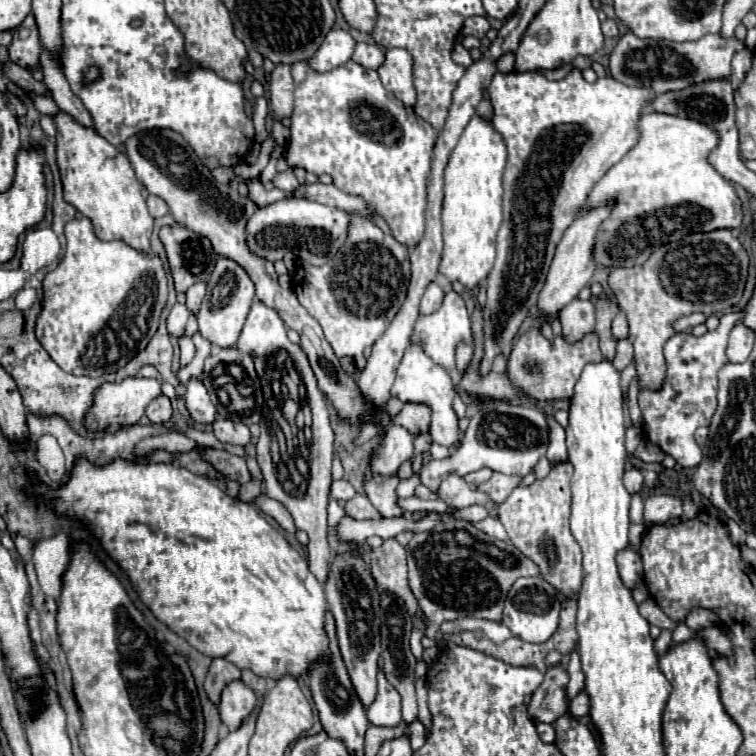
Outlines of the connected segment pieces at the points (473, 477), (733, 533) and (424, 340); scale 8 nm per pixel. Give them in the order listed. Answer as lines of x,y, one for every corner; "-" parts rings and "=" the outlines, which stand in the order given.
482,468
476,472
471,472
465,476
465,480
469,485
478,485
487,480
492,476
493,471
489,468
=
728,522
728,534
730,534
730,538
732,538
732,542
734,544
738,544
738,546
742,546
744,544
744,540
746,540
746,532
736,524
736,522
=
458,294
458,304
450,304
450,310
438,310
430,316
418,316
412,340
420,344
426,354
442,368
454,366
454,350
458,342
470,342
470,318
464,300

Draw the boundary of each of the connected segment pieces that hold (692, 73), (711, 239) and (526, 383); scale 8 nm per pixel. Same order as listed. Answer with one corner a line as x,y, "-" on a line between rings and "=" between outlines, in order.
626,32
610,54
610,74
622,84
648,86
656,94
664,94
710,80
730,80
730,60
734,52
744,48
744,40
722,38
720,34
706,34
696,42
664,42
640,40
632,32
=
714,230
706,234
690,234
674,244
664,244
662,248
654,250
650,258
634,268
612,268
608,276
608,284
618,300
618,306
628,316
630,334
628,340
634,344
634,356
636,356
636,370
640,376
642,388
660,388
664,374
666,374
666,362
662,356
664,342
674,334
672,324
682,318
684,314
702,312
706,316
710,314
724,314
732,306
738,304
744,292
744,284
748,278
748,254
744,246
738,242
738,238
732,236
730,230
=
530,328
520,338
514,340
512,352
506,362
506,374
512,386
516,386
526,398
536,402
558,402
570,400
574,396
574,384
586,364
602,362
602,350
598,344
598,334
590,332
578,342
568,342
564,336
544,338
538,328

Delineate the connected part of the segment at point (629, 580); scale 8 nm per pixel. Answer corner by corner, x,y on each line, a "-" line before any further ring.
630,544
622,552
618,552
616,564
626,588
632,588
636,582
642,580
642,560
640,554

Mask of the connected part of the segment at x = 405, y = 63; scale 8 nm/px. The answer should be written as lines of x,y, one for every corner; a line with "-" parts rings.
392,48
386,52
386,62
378,68
380,80
386,90
390,90
406,106
416,104
414,88
414,58
404,48

